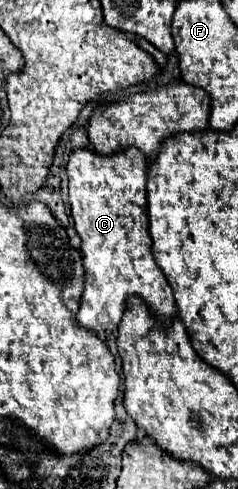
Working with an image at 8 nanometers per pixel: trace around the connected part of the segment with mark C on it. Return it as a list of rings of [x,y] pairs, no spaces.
[[[128,147],[114,155],[100,155],[92,149],[74,149],[66,163],[68,203],[74,229],[80,235],[80,253],[84,259],[84,293],[80,299],[78,321],[96,333],[108,327],[116,329],[124,315],[128,295],[142,297],[150,311],[170,323],[176,315],[172,287],[152,255],[152,239],[148,233],[146,203],[146,171],[148,157]]]

